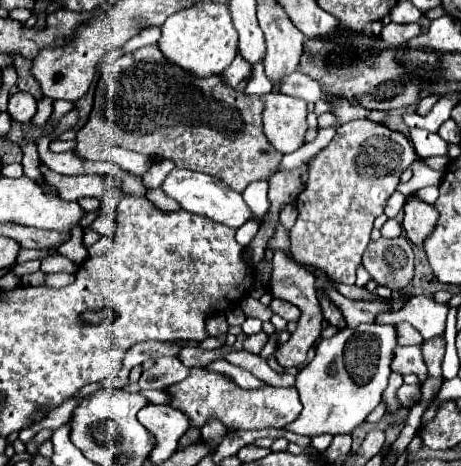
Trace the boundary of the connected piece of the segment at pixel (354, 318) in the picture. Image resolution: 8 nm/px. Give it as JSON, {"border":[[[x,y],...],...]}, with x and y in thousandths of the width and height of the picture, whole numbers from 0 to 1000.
{"border":[[[696,614],[696,622],[718,639],[718,648],[740,665],[748,691],[757,704],[779,700],[783,691],[813,691],[822,674],[831,670],[857,670],[883,652],[887,631],[874,631],[866,639],[813,639],[813,644],[757,644],[740,635],[718,614]]]}

